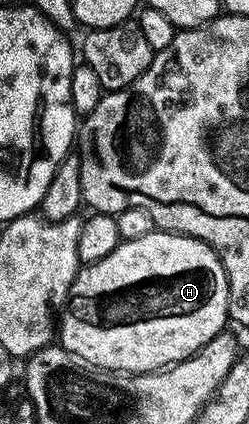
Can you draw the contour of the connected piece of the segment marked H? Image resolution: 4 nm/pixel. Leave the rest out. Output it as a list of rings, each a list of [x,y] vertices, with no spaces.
[[[161,228],[154,229],[153,233],[147,236],[139,236],[139,240],[120,242],[115,252],[103,256],[103,260],[82,265],[71,284],[71,292],[59,315],[59,345],[64,350],[79,356],[84,362],[89,363],[90,366],[96,366],[99,370],[123,374],[146,374],[152,370],[163,370],[166,366],[174,366],[175,363],[190,358],[191,355],[203,349],[215,335],[226,329],[229,322],[229,309],[227,308],[229,281],[223,272],[221,259],[208,244],[200,242],[198,238],[189,238],[186,234],[176,232],[168,233],[164,234]]]

